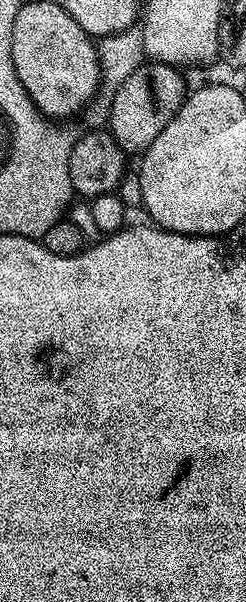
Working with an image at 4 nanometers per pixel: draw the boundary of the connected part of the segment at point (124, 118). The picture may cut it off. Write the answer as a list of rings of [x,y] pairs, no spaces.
[[[145,61],[125,78],[124,83],[108,99],[108,130],[127,156],[141,156],[152,145],[152,141],[160,137],[164,125],[172,121],[188,94],[186,79],[182,75],[185,74],[171,63]]]

